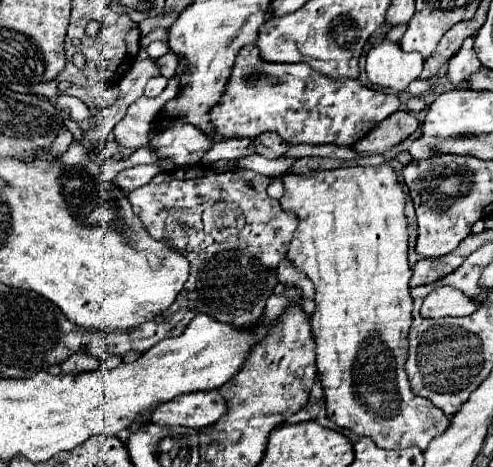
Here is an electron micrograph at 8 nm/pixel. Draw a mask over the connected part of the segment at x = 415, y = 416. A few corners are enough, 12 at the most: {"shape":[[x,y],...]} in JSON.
{"shape":[[396,171],[284,175],[326,415],[378,447],[448,417],[410,389]]}

